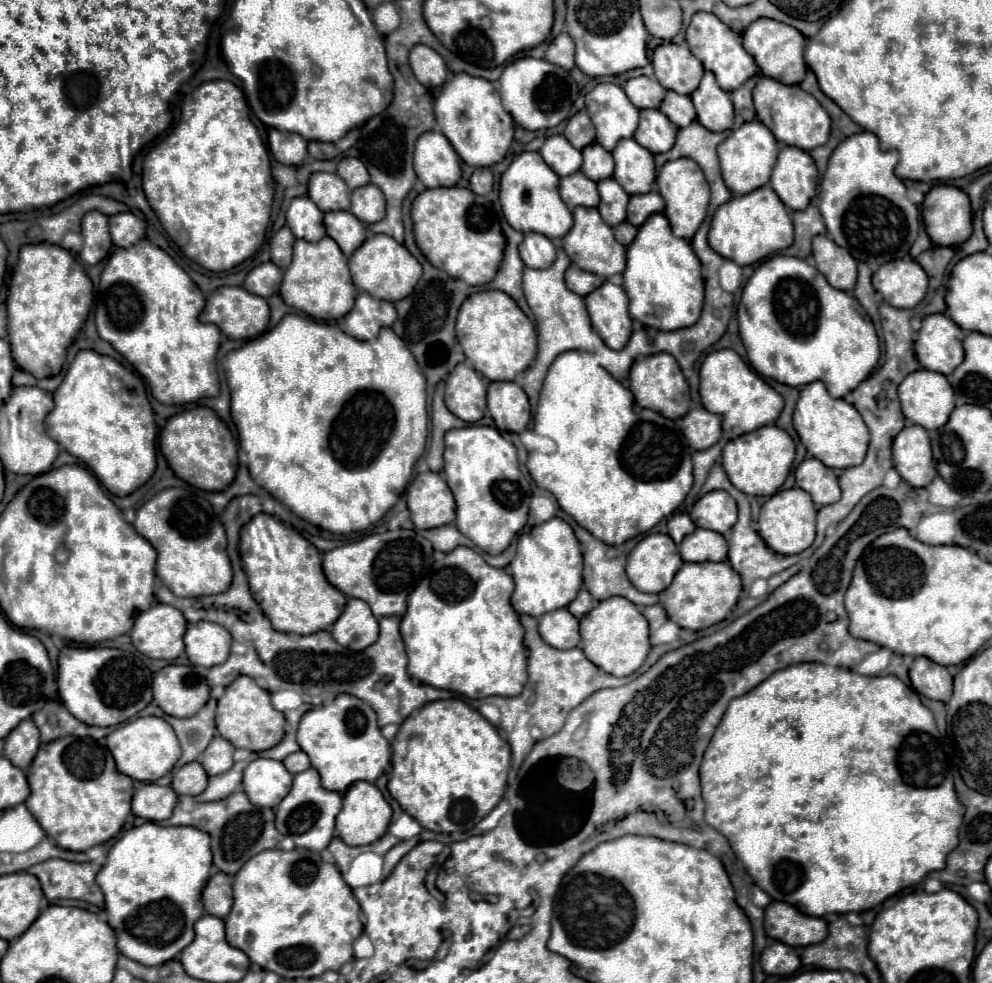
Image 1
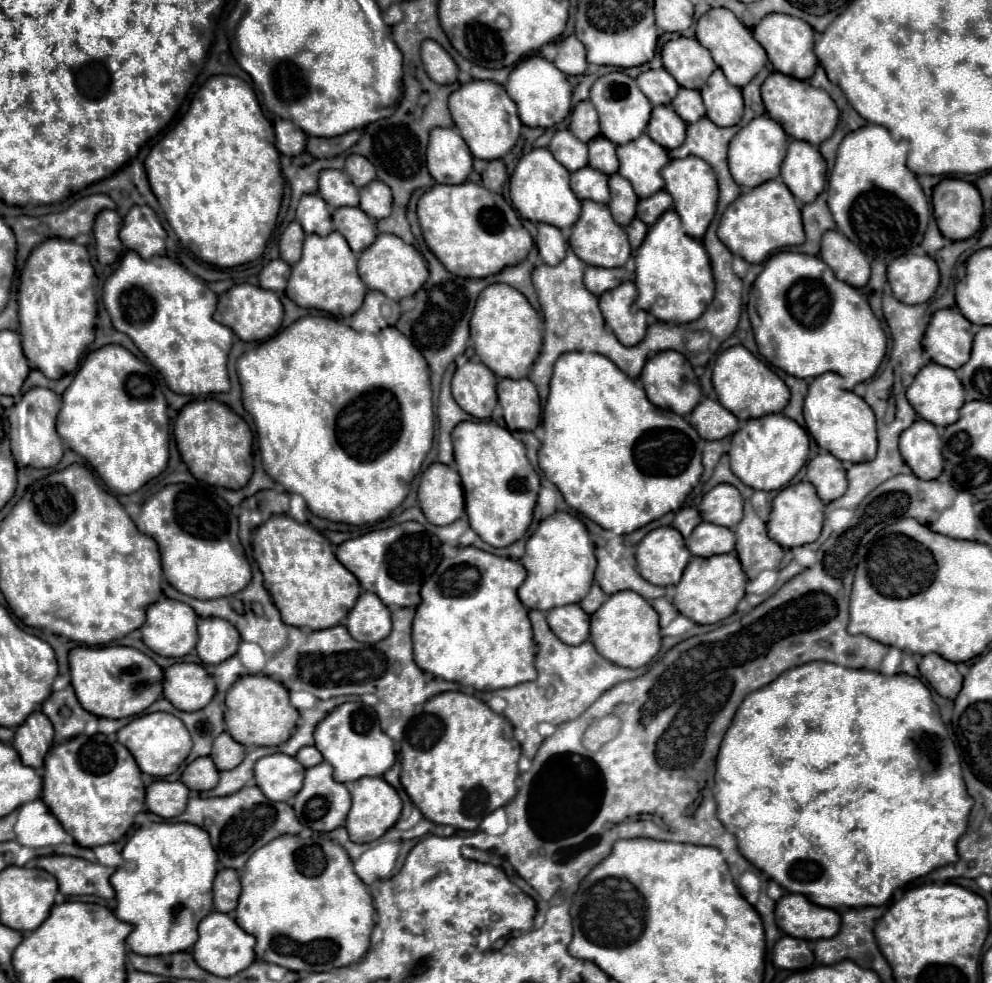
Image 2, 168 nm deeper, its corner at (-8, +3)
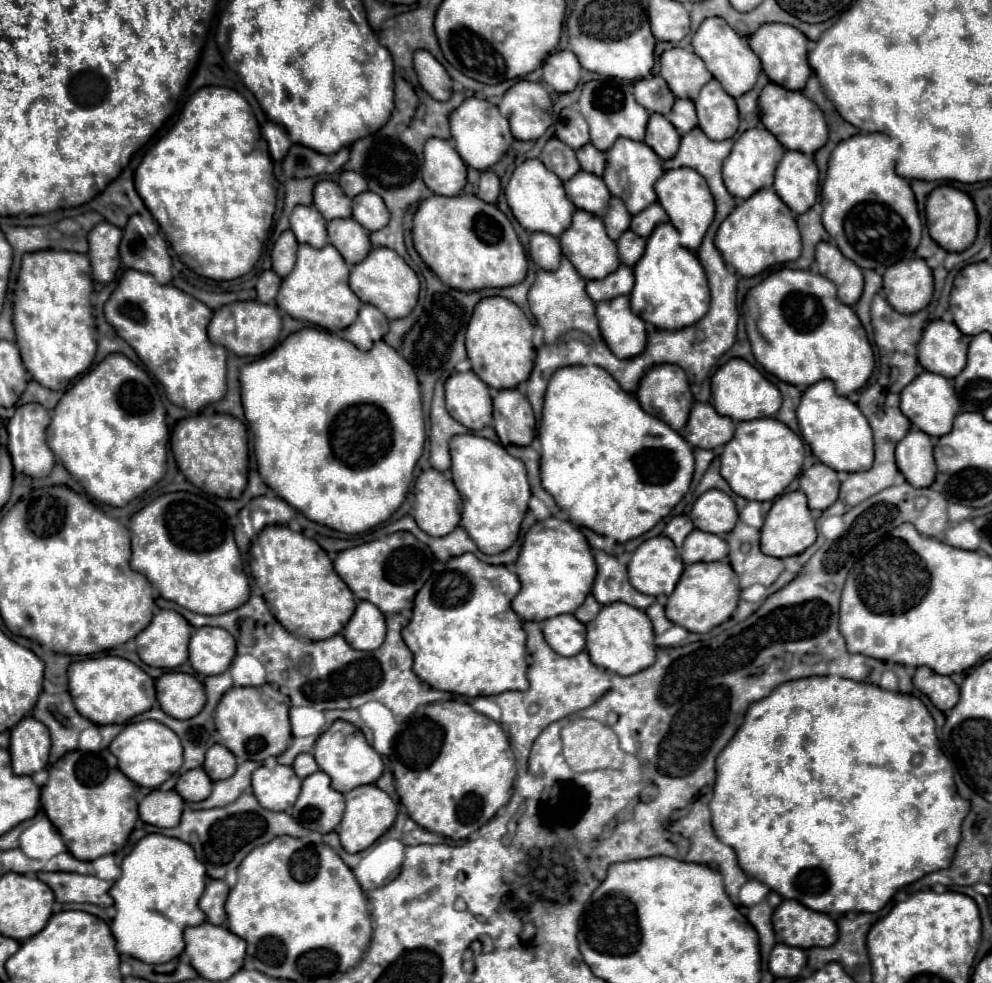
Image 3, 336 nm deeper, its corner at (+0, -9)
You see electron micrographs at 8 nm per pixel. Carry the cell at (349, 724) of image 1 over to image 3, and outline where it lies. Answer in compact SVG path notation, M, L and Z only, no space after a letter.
M336 721L328 731L324 731L314 745L314 759L318 767L332 779L332 787L340 793L348 793L358 785L370 785L382 775L382 757L366 743L360 729L346 721Z

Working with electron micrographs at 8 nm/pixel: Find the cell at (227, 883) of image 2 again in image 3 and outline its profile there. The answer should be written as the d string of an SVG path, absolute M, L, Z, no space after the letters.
M210 881L206 885L204 895L200 897L200 909L206 913L206 917L212 925L224 925L224 921L226 921L224 903L226 903L228 891L230 891L230 887L226 885L226 881Z

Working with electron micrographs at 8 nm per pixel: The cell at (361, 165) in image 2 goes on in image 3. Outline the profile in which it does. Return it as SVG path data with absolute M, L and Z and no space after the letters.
M342 171L338 183L340 183L340 187L344 189L344 193L348 197L356 197L358 193L362 193L362 191L368 189L366 179L360 173L356 173L356 171Z

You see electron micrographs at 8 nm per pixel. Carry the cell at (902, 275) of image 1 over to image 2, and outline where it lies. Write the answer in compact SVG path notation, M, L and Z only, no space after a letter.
M902 255L888 265L888 283L898 301L926 303L940 283L938 265L928 255Z

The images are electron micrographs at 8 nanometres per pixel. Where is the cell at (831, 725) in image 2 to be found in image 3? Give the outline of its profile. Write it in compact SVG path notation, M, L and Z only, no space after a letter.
M836 675L796 679L778 685L774 693L764 697L762 701L752 703L746 711L744 723L730 739L726 749L718 755L714 797L710 807L712 827L718 839L736 851L740 867L750 877L780 893L784 899L796 899L802 905L828 915L842 915L848 911L874 913L880 911L892 899L894 891L950 865L954 849L960 841L960 825L970 809L970 801L958 795L954 773L951 759L938 743L934 719L920 699L912 695L884 691L872 683L858 683Z

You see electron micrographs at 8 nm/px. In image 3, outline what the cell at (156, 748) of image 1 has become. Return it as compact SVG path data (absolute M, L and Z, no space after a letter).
M158 721L128 723L110 743L110 751L118 757L120 771L140 787L156 789L182 767L182 743L178 735Z

